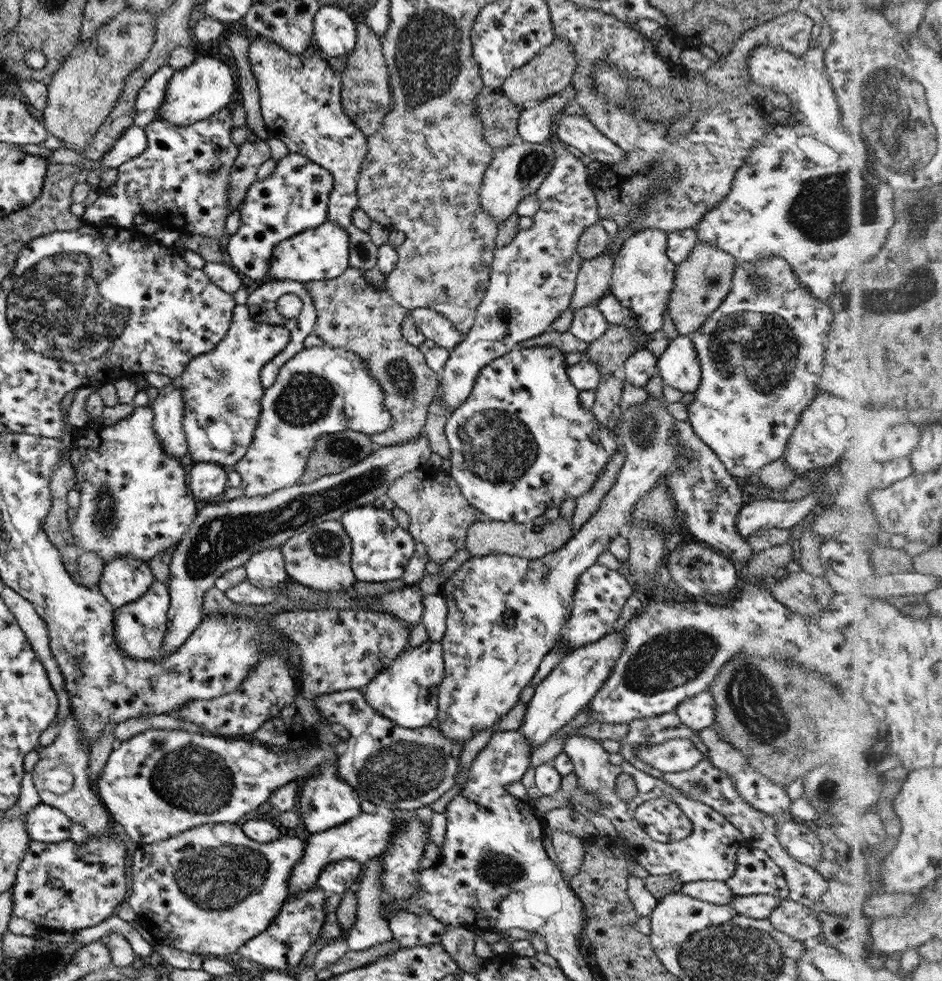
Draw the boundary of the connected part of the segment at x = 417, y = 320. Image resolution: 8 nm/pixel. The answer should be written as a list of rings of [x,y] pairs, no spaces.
[[[412,308],[407,314],[424,338],[432,340],[440,349],[449,352],[463,338],[444,316],[431,309]]]

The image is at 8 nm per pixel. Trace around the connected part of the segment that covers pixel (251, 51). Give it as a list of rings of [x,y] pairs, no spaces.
[[[259,35],[253,36],[249,41],[247,60],[257,85],[260,114],[268,136],[279,138],[288,152],[308,158],[309,162],[323,168],[334,180],[329,191],[326,220],[331,224],[338,224],[347,233],[348,266],[361,271],[375,268],[377,248],[369,241],[369,235],[355,228],[351,220],[353,211],[358,206],[357,173],[361,160],[367,154],[368,142],[366,136],[343,112],[340,99],[340,72],[331,69],[327,65],[327,60],[314,47],[305,49],[300,55],[294,55],[273,43],[271,39]]]

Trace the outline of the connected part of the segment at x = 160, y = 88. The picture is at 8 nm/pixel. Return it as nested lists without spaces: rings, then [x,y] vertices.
[[[164,64],[160,66],[139,88],[132,114],[132,125],[144,127],[155,120],[159,105],[162,103],[167,81],[171,78],[174,70]]]

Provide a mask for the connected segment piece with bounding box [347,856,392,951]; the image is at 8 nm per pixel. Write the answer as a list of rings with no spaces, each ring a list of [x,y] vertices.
[[[379,856],[367,860],[365,866],[367,868],[365,868],[359,888],[355,892],[357,900],[356,920],[347,935],[349,951],[365,950],[370,946],[375,946],[376,944],[381,944],[392,939],[392,933],[389,931],[386,921],[381,919],[380,916],[381,904],[378,897],[381,896],[381,886],[383,885],[381,885],[379,874],[383,872],[383,867],[381,867]]]

